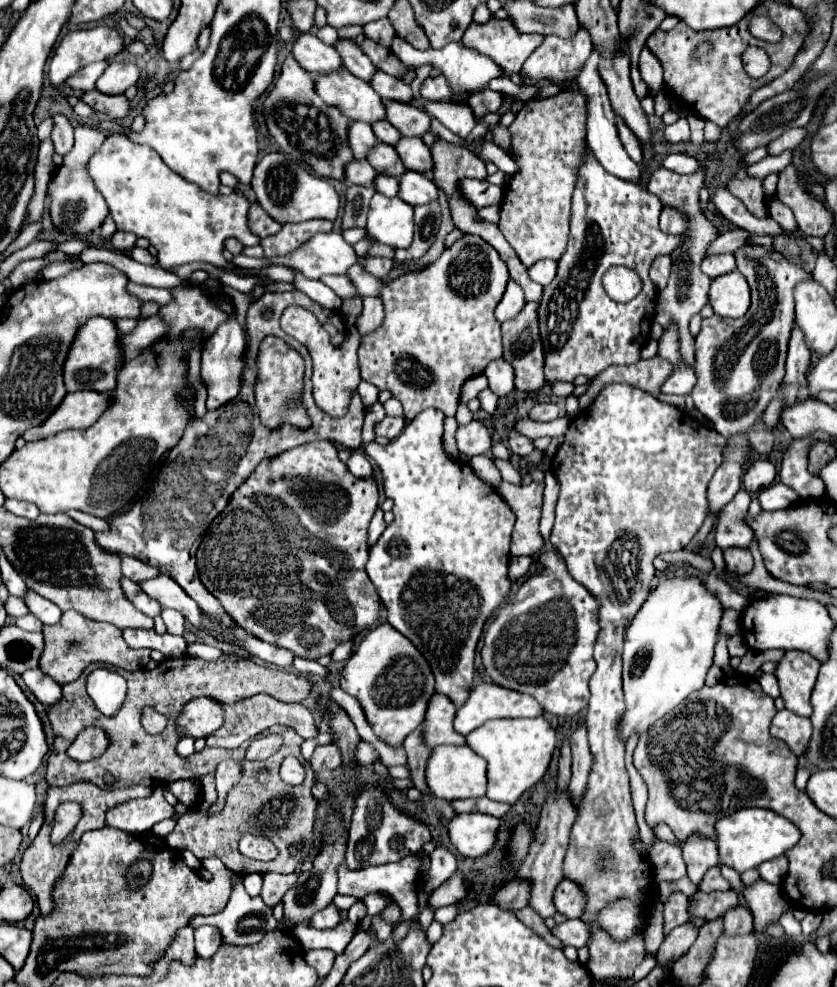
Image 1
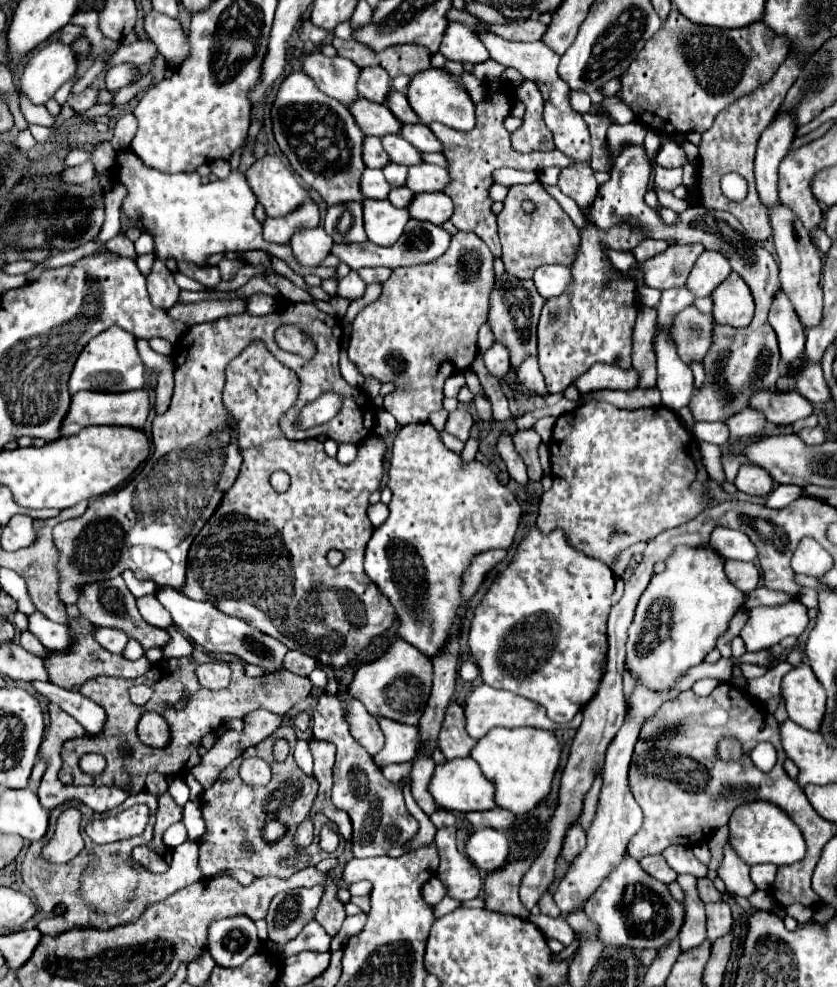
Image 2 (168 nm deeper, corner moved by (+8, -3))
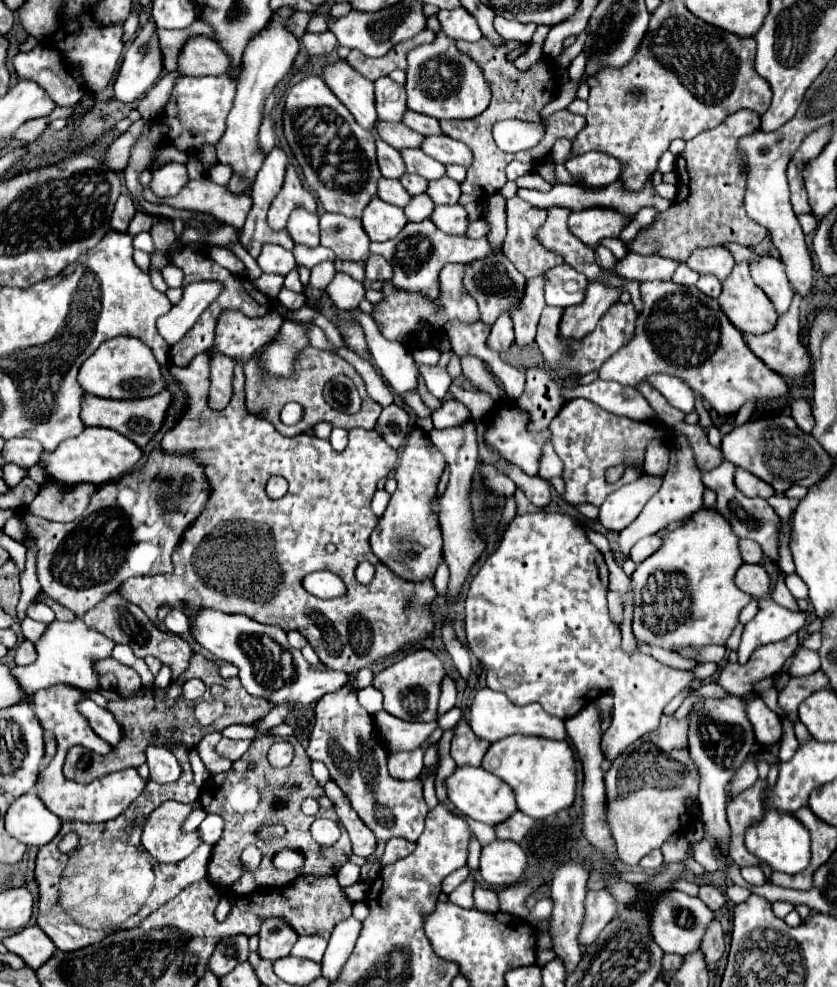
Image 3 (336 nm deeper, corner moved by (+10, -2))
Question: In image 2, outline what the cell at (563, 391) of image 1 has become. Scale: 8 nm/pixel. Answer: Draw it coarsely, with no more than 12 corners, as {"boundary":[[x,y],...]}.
{"boundary":[[536,357],[520,365],[518,379],[526,389],[548,397]]}

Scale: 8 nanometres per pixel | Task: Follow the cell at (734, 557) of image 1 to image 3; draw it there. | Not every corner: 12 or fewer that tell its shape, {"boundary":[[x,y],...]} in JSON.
{"boundary":[[742,564],[736,586],[752,598],[772,590],[760,564]]}

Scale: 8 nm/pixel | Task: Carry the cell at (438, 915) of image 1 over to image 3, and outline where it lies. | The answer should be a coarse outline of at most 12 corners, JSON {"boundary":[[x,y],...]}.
{"boundary":[[479,888],[475,907],[486,913],[499,911],[497,893]]}

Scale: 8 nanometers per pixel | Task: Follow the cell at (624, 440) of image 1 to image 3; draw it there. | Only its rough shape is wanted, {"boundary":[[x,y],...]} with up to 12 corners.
{"boundary":[[586,398],[550,424],[568,504],[600,506],[622,484],[606,470],[644,462],[666,428],[606,412]]}

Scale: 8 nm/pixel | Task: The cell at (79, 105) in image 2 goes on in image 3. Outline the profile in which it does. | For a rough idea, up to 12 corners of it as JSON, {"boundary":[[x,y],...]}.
{"boundary":[[38,44],[16,54],[18,78],[42,86],[56,106],[76,106],[82,86],[58,52]]}

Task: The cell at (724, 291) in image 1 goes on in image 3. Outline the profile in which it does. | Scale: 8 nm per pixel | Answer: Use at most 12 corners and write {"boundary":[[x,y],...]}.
{"boundary":[[736,264],[718,298],[742,332],[766,334],[778,312]]}

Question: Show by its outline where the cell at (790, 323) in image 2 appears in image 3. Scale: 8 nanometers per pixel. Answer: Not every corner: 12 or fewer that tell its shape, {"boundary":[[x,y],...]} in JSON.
{"boundary":[[760,254],[750,262],[754,282],[778,314],[792,302],[792,288],[780,258]]}

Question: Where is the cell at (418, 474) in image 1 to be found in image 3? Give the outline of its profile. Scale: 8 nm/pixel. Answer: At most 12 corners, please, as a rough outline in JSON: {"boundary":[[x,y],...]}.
{"boundary":[[416,428],[370,538],[402,578],[432,578],[442,454]]}

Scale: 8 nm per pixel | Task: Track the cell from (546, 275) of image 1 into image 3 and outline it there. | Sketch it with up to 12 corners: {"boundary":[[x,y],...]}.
{"boundary":[[568,264],[546,272],[546,304],[584,302],[588,278]]}

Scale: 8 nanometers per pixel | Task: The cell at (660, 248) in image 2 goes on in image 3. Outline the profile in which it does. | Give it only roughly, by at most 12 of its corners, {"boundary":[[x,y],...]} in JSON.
{"boundary":[[604,238],[600,244],[619,260],[628,254],[619,239]]}

